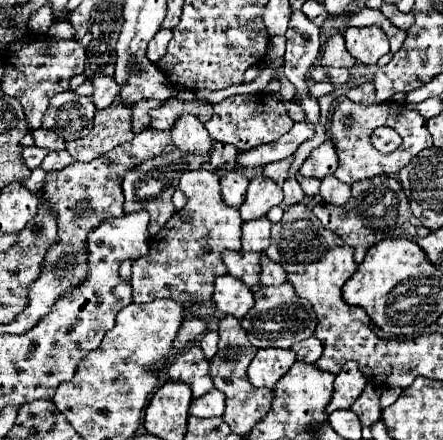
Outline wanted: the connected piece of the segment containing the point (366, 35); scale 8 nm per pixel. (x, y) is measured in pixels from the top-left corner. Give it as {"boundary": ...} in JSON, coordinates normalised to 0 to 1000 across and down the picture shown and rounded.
{"boundary":[[[856,55],[819,64],[783,64],[774,82],[788,123],[815,145],[851,145],[851,136],[878,118],[878,91]]]}

